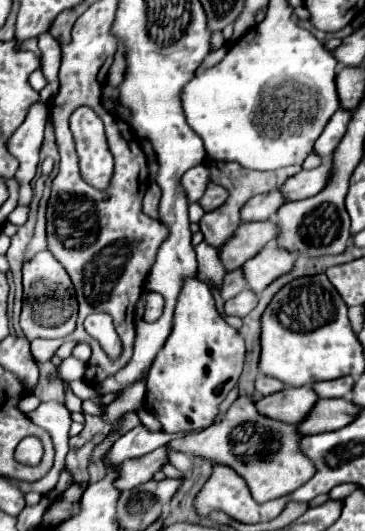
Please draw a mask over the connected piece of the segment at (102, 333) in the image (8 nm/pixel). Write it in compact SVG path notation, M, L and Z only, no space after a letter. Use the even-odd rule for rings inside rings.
M89 314L85 318L85 330L95 340L99 340L99 344L110 358L119 357L121 340L113 328L113 320L109 314Z

